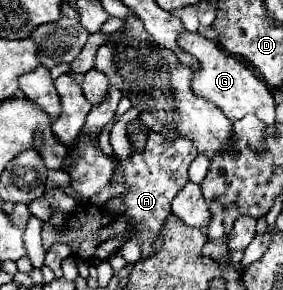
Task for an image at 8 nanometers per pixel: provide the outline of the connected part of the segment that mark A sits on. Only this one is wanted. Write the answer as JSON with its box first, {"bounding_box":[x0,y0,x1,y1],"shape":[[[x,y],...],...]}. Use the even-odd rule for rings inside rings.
{"bounding_box":[43,131,197,261],"shape":[[[147,131],[143,151],[131,149],[131,155],[127,159],[115,159],[115,169],[119,165],[123,169],[125,191],[117,195],[117,199],[121,201],[121,209],[117,213],[111,213],[107,205],[79,205],[71,215],[67,215],[61,227],[55,227],[51,221],[43,221],[43,249],[49,251],[55,243],[65,243],[77,259],[107,261],[121,249],[125,241],[137,239],[141,243],[141,257],[151,257],[153,241],[159,237],[159,229],[165,217],[171,213],[173,197],[189,181],[187,169],[195,157],[197,153],[189,139],[179,137],[169,143],[159,133]]]}

